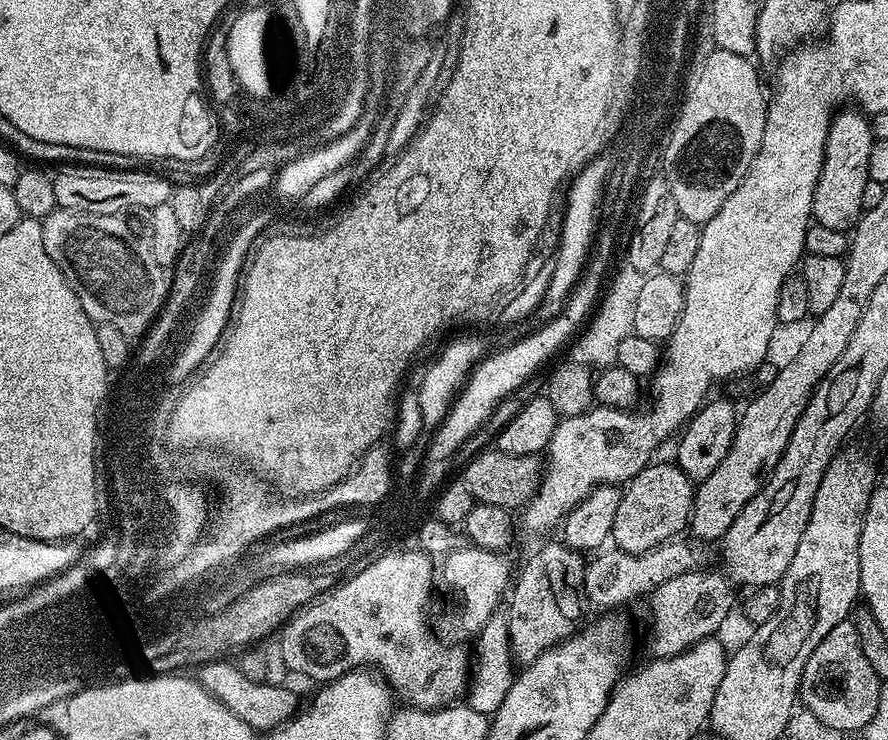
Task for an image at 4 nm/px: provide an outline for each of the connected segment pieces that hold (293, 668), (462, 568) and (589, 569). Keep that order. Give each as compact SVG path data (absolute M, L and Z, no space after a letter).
M398 554L396 556L388 556L388 560L380 560L380 564L376 564L376 568L368 568L368 572L364 572L364 576L356 576L356 580L345 582L341 585L336 584L335 586L328 589L328 591L321 592L320 595L317 596L316 599L313 600L311 604L305 604L304 607L301 608L300 611L297 612L296 615L293 616L292 619L289 620L288 623L284 625L282 631L279 633L278 646L282 650L282 658L286 658L286 666L288 667L289 673L296 675L297 672L298 675L309 676L309 678L312 680L320 680L319 682L331 682L333 680L336 680L340 676L344 676L348 672L354 672L363 669L365 666L372 666L368 664L377 664L377 666L381 668L381 670L379 669L379 671L382 673L383 679L386 681L388 687L392 689L393 693L395 693L395 695L399 697L399 699L401 696L401 698L405 700L403 703L407 705L407 707L409 708L422 708L425 710L431 710L434 708L447 708L457 703L457 701L459 701L461 697L465 695L466 685L469 683L470 680L470 656L469 653L467 656L467 654L464 653L463 650L460 648L447 648L446 645L439 644L439 642L436 641L434 637L432 637L431 630L428 629L428 616L426 613L424 613L424 607L427 606L428 599L430 599L432 596L432 577L434 577L434 570L428 567L428 563L425 562L425 560L420 560L419 554Z
M475 546L467 547L457 547L443 557L444 584L450 591L456 592L456 600L460 603L448 624L449 630L472 638L501 607L502 597L510 588L510 572L508 576L508 564L500 552L487 552L485 548Z
M695 538L684 539L667 540L642 554L604 550L593 555L584 569L583 595L587 603L589 600L594 607L600 608L596 610L614 610L617 609L614 607L626 603L627 600L636 600L639 596L647 597L658 586L670 582L670 578L703 569L707 565L704 563L708 560L709 545Z

